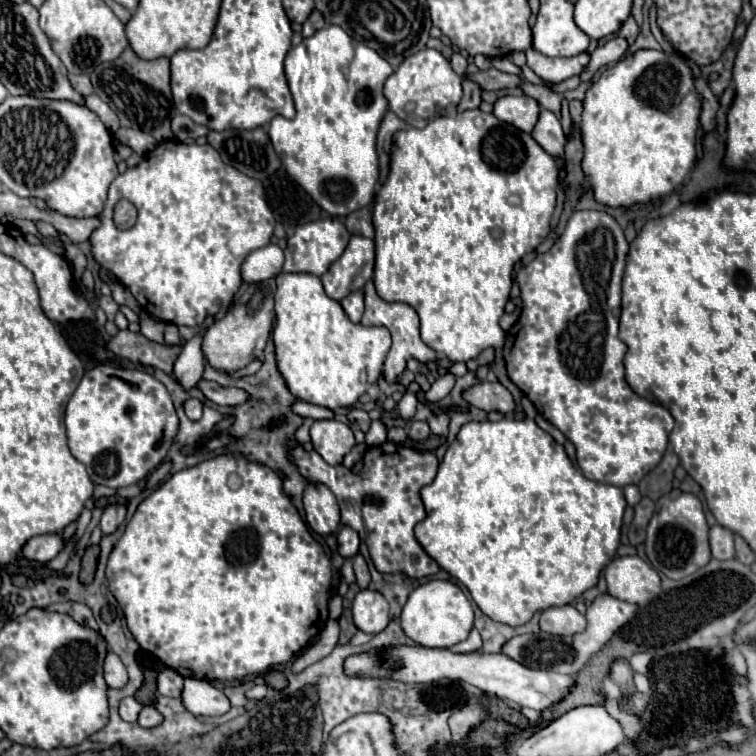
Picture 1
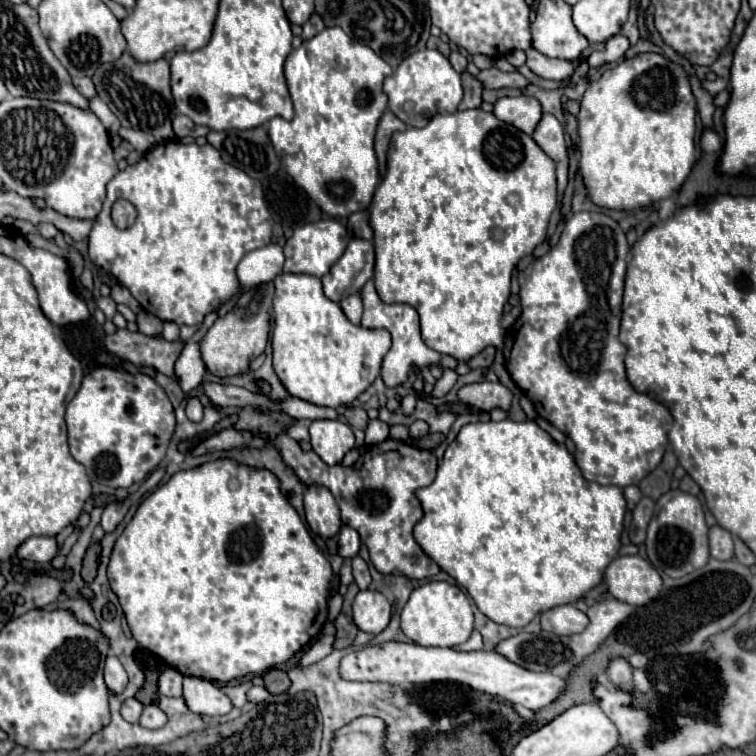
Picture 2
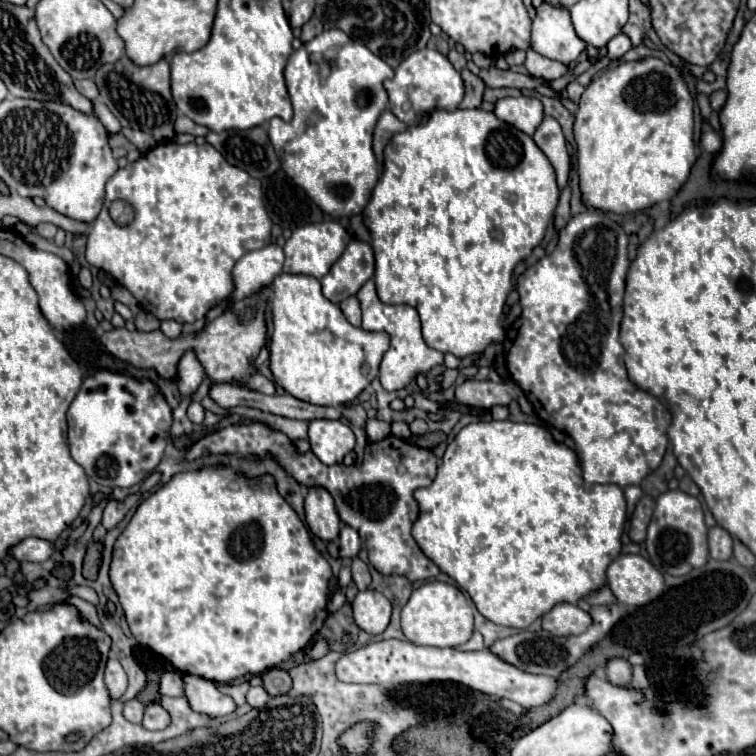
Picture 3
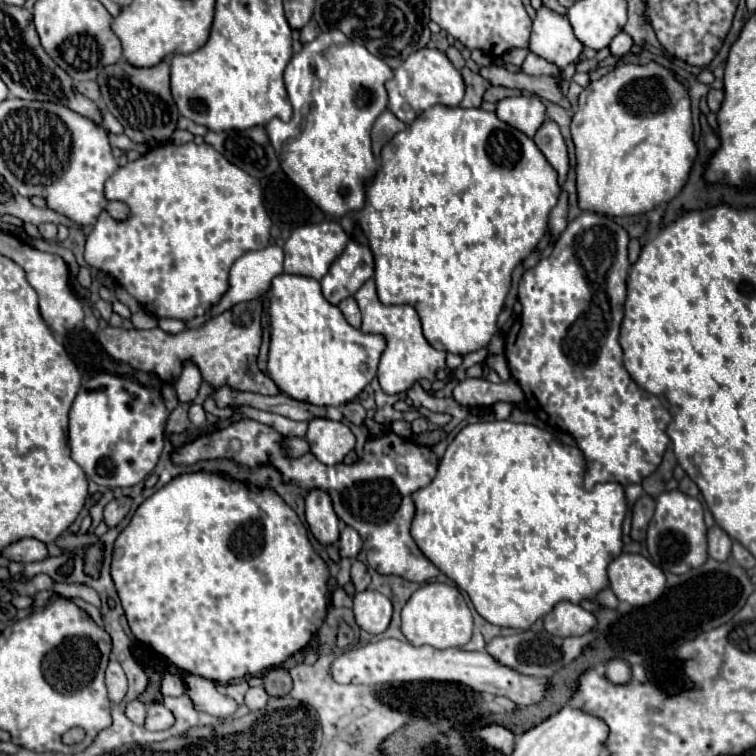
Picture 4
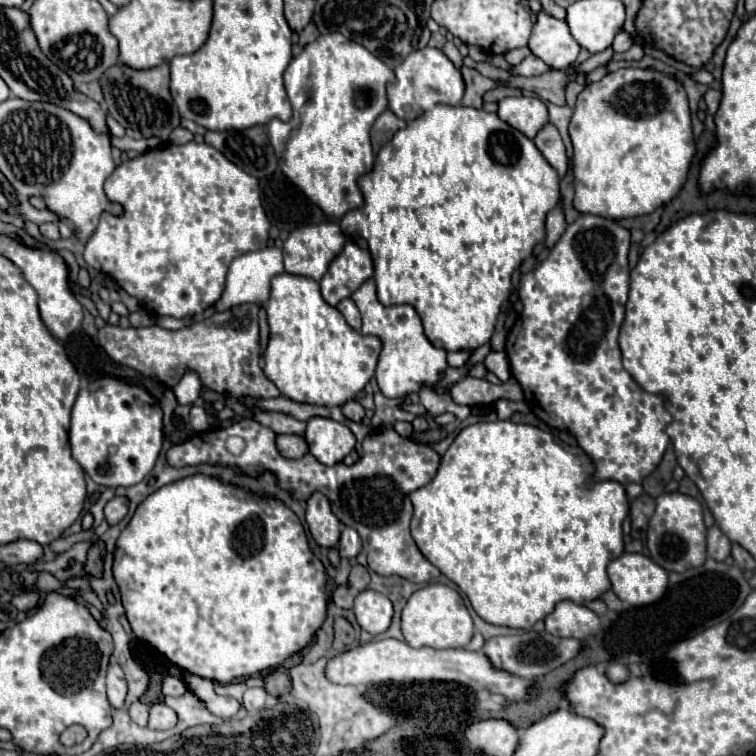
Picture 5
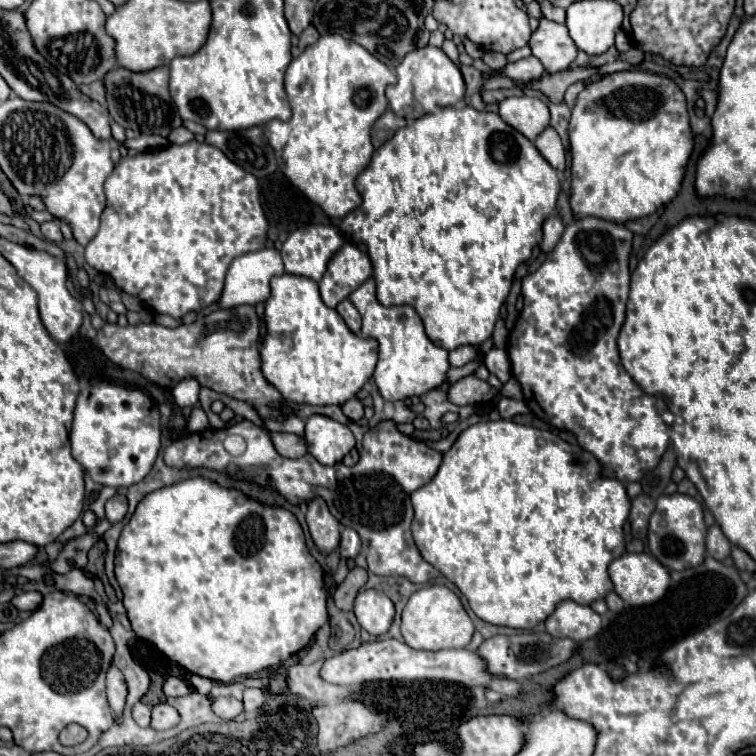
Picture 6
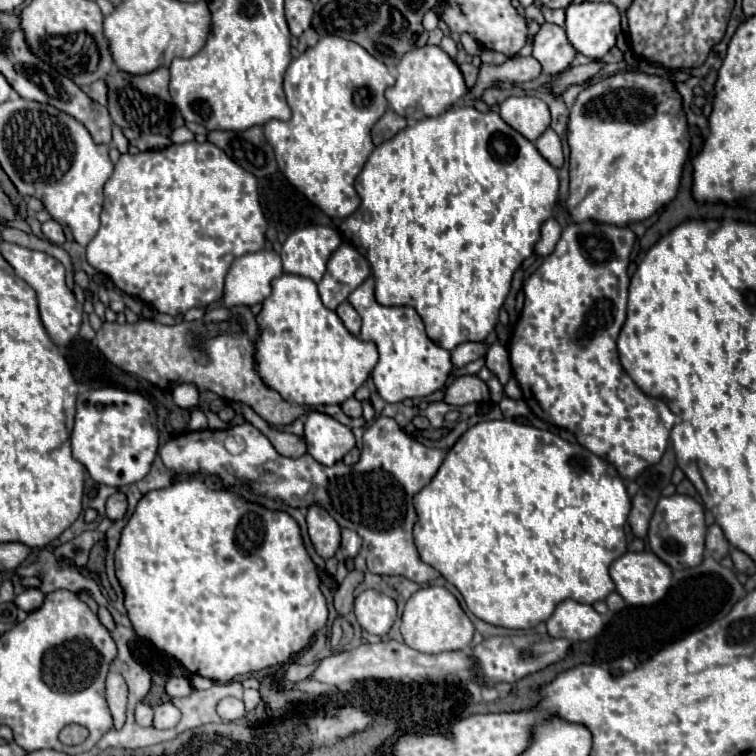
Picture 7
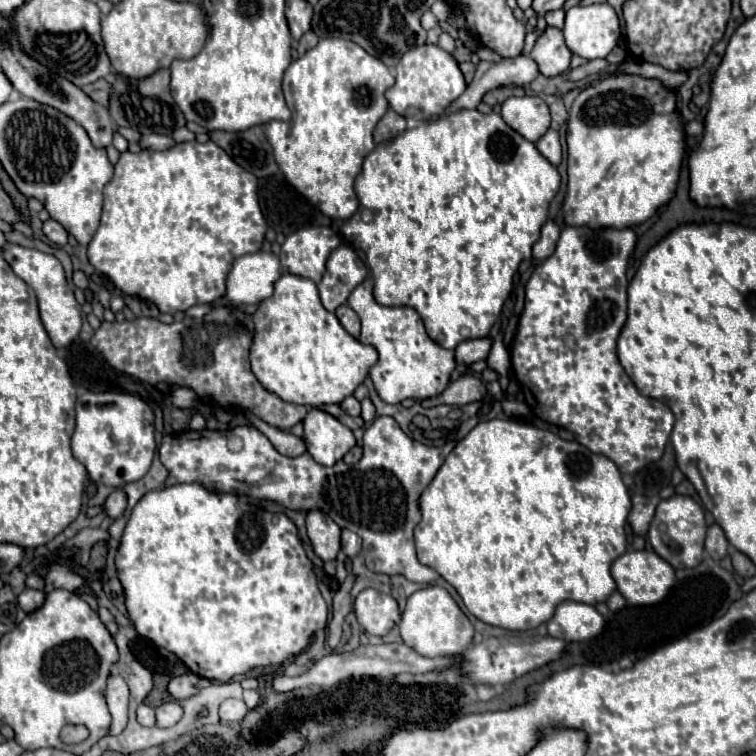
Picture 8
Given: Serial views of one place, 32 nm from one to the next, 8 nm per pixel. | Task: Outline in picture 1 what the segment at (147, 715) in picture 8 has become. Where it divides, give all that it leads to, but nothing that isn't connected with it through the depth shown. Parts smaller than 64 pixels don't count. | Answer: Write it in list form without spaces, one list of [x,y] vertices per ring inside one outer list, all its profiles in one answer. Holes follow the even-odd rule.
[[[124,698],[120,700],[120,718],[126,722],[136,722],[138,712],[142,710],[142,706],[134,700],[134,698]]]

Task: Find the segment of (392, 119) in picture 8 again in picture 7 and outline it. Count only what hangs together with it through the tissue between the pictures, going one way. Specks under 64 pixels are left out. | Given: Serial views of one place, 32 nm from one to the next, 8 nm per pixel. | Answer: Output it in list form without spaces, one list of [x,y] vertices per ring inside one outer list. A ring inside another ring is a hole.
[[[388,108],[386,114],[372,128],[372,142],[374,142],[374,146],[380,146],[384,140],[390,140],[402,128],[406,128],[406,120]]]

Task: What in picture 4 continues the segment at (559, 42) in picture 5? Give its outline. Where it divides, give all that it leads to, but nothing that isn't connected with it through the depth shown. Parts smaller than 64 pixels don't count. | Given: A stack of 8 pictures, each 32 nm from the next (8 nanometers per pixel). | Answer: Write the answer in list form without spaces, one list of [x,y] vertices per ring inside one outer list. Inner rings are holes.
[[[546,6],[538,10],[530,36],[530,50],[534,54],[566,68],[578,60],[582,48],[584,46],[576,40],[566,14],[558,14]]]

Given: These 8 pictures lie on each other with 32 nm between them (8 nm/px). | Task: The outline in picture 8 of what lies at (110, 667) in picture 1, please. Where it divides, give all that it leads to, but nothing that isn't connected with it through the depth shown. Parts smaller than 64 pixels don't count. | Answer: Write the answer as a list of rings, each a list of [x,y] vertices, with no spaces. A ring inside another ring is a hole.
[[[110,674],[108,686],[106,686],[106,702],[112,714],[110,734],[120,734],[124,730],[128,720],[129,697],[130,691],[124,678],[120,674]]]

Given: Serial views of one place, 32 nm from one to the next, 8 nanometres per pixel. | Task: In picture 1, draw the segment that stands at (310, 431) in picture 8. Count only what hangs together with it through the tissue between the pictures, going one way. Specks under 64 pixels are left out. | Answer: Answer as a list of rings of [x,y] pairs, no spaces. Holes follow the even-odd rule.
[[[316,420],[310,428],[310,436],[314,450],[332,466],[340,464],[356,444],[350,426],[338,420]]]

